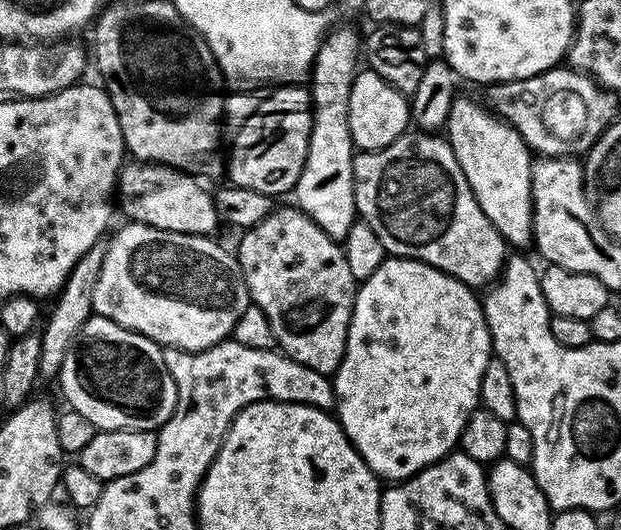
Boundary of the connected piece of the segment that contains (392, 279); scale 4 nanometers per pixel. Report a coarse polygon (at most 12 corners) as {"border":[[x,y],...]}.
{"border":[[388,256],[355,295],[339,426],[387,483],[458,446],[491,333]]}

